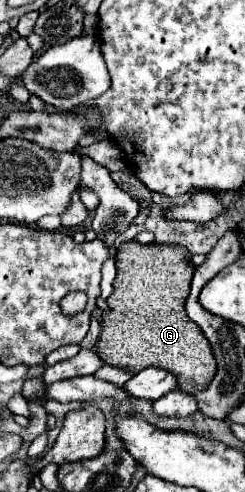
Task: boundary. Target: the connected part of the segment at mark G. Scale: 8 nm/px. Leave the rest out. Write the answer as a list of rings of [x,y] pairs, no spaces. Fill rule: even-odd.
[[[125,241],[117,249],[115,265],[115,291],[107,299],[109,309],[103,313],[97,355],[107,365],[133,375],[145,367],[161,367],[177,377],[179,389],[185,393],[205,389],[215,377],[217,363],[209,341],[185,313],[185,301],[195,273],[189,251],[167,243],[139,245]]]

